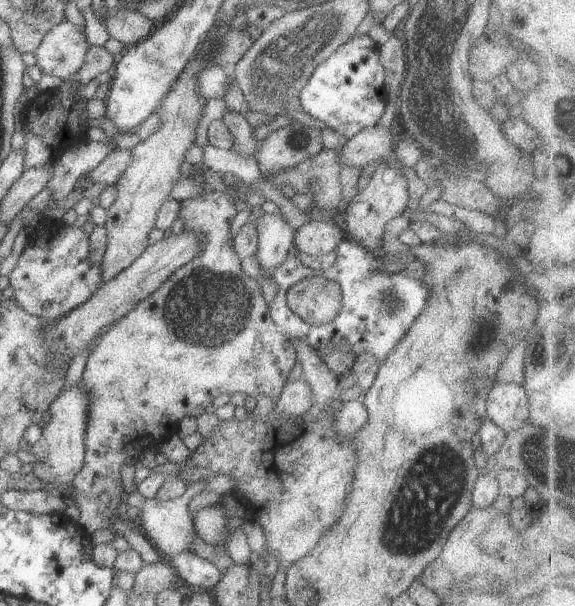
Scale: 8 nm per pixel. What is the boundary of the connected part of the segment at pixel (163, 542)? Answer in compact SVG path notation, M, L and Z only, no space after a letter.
M209 480L190 482L187 490L174 501L157 502L156 498L146 499L145 508L141 509L142 523L140 529L165 559L172 559L185 550L194 552L191 546L196 539L197 532L188 506L192 499L201 493L207 484L210 484L209 482Z

